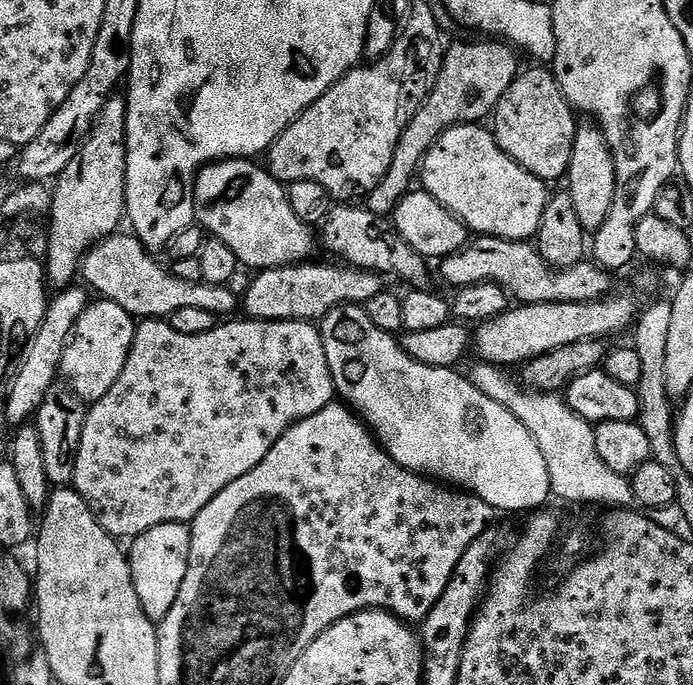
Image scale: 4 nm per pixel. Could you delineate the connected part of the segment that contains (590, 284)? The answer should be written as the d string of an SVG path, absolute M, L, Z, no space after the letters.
M483 234L477 235L453 256L445 256L438 268L441 278L453 284L453 289L469 288L472 284L497 284L520 304L585 304L602 300L613 291L613 273L591 259L583 259L573 268L552 268L535 243Z

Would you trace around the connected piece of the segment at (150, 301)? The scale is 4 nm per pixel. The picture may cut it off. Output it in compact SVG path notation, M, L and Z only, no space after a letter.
M117 234L100 241L94 248L89 248L82 260L82 280L97 297L122 306L133 318L170 318L186 306L195 306L198 310L210 310L218 318L228 318L237 311L238 296L229 285L214 286L203 282L182 282L167 267L163 268L155 260L153 253L145 248L135 234Z

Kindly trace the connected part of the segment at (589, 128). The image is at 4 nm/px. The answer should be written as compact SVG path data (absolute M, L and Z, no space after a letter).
M584 122L576 129L574 138L574 150L570 154L570 166L566 177L566 190L570 198L574 198L574 210L578 213L578 222L582 222L585 233L594 234L606 222L606 214L614 206L614 190L616 189L616 167L612 157L612 147L606 142L602 130L597 128L595 123Z

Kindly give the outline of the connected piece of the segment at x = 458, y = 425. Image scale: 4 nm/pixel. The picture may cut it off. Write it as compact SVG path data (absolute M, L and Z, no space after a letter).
M345 304L343 308L330 310L325 314L323 320L319 321L318 327L324 343L326 362L330 366L330 374L334 378L336 396L364 421L365 425L374 433L380 447L391 456L394 462L398 462L406 470L420 473L425 478L431 478L437 482L443 482L445 485L471 492L473 496L486 501L497 513L524 511L527 513L529 510L543 509L547 505L544 503L550 500L550 471L547 470L546 460L534 440L534 435L530 434L526 426L506 406L499 405L498 402L494 402L482 394L481 390L476 389L467 375L459 376L459 371L450 368L431 368L414 358L410 358L410 354L404 352L403 343L393 333L378 330L378 326L374 326L374 322L370 322L367 307L359 304Z

